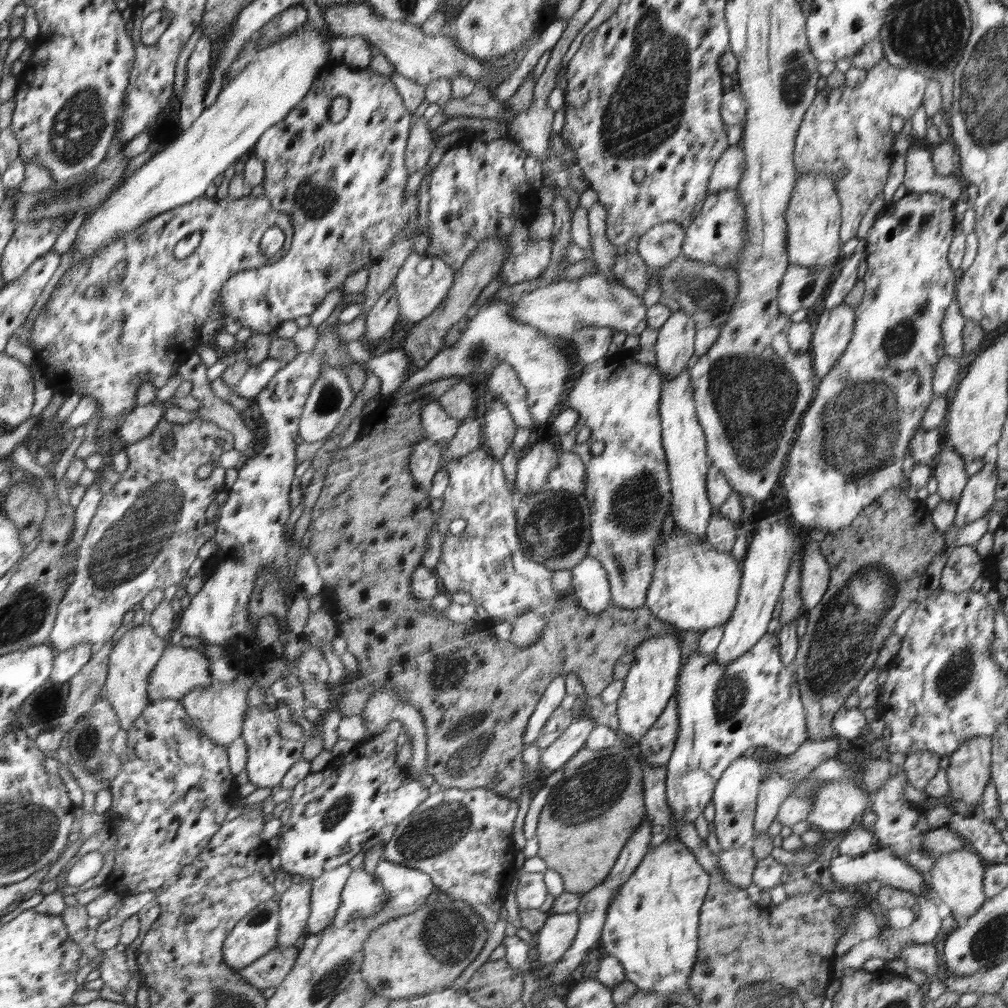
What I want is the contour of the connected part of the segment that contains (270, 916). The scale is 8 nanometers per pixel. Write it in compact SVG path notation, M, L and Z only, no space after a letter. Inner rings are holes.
M274 900L260 903L256 908L250 910L241 923L237 925L230 934L229 938L225 941L225 964L239 971L250 967L250 964L261 959L263 955L274 949L274 945L278 943L281 938L281 906Z

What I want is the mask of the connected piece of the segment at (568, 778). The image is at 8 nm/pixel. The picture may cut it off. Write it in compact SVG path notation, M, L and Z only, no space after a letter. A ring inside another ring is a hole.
M618 741L602 750L582 747L562 770L562 779L550 787L548 800L539 814L538 854L549 863L550 871L559 871L565 892L580 896L604 883L628 836L640 826L644 814L640 792L642 767L635 752Z

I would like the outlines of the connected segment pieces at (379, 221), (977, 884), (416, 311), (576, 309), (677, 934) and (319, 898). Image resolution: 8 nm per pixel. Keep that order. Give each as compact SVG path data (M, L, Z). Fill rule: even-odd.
M331 64L320 73L322 80L313 84L314 92L309 92L286 119L265 131L254 147L254 156L264 163L264 196L274 211L290 219L293 239L291 248L278 262L233 274L219 292L225 314L237 318L242 327L250 328L252 335L273 334L284 320L310 316L324 296L336 286L344 285L350 274L362 269L370 270L384 250L392 247L394 235L402 227L409 226L411 240L418 235L415 230L419 200L416 194L405 198L410 176L405 165L405 148L411 131L411 114L404 106L402 95L388 77L371 69ZM338 96L348 98L349 110L340 122L332 122L328 109Z
M968 847L954 853L942 853L936 858L933 870L928 871L927 879L940 901L952 909L952 915L956 920L962 922L976 915L978 909L988 900L984 892L985 871L986 866L981 856Z
M412 251L402 263L396 278L393 280L400 309L399 316L415 323L426 319L446 299L446 294L452 286L453 274L453 268L450 268L444 260L431 256L428 252ZM430 259L432 260L431 270L426 276L422 276L422 264L426 264L426 260Z
M591 272L578 280L562 280L518 295L513 300L511 316L517 322L539 328L552 338L561 338L578 327L608 327L625 330L628 335L634 336L647 327L647 308L642 297L636 296L632 289L618 281L607 280L605 276Z
M664 841L647 851L636 870L618 888L616 896L610 902L604 930L599 939L602 940L606 953L621 961L625 978L633 982L640 991L659 995L690 991L689 978L697 965L699 952L698 914L700 914L700 906L703 906L706 896L709 895L709 888L714 880L696 859L696 854L684 843Z
M342 864L313 880L310 915L305 936L318 935L330 928L343 902L345 885L354 873L350 865Z

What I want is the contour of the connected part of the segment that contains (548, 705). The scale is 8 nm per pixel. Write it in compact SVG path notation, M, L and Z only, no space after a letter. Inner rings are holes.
M562 674L553 680L548 690L541 697L536 710L529 718L528 726L525 728L524 739L526 748L535 742L541 733L541 728L546 724L550 715L556 708L560 707L560 702L562 702L562 698L565 696L565 688L565 675Z

